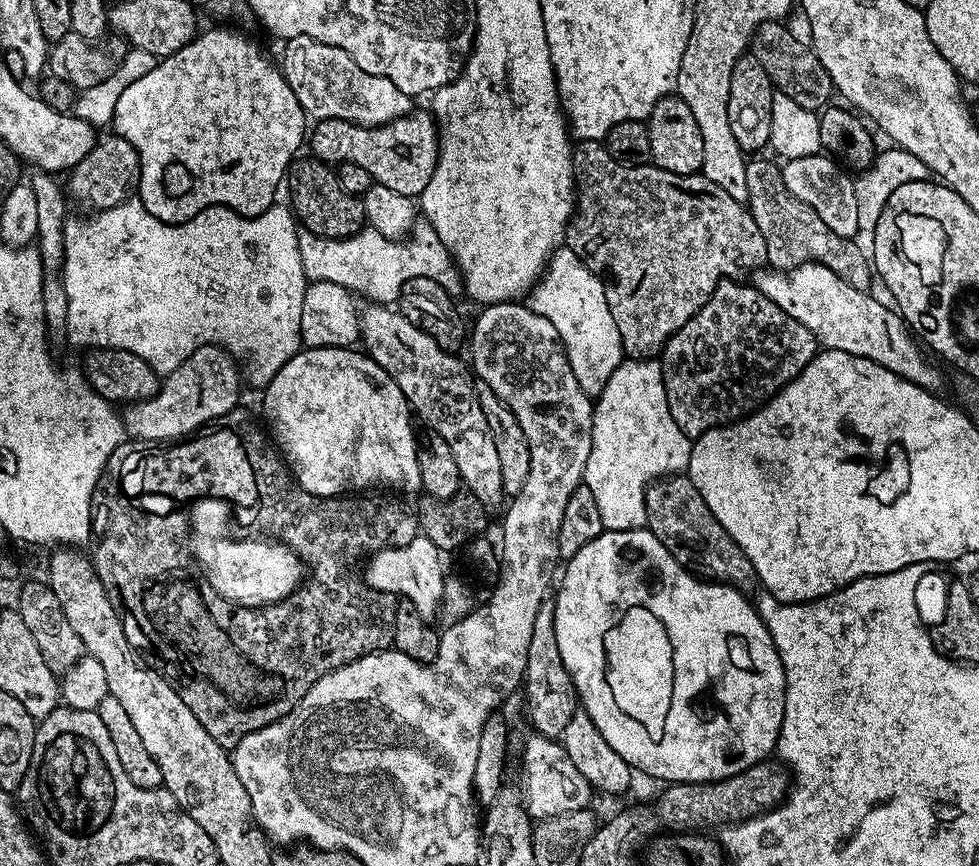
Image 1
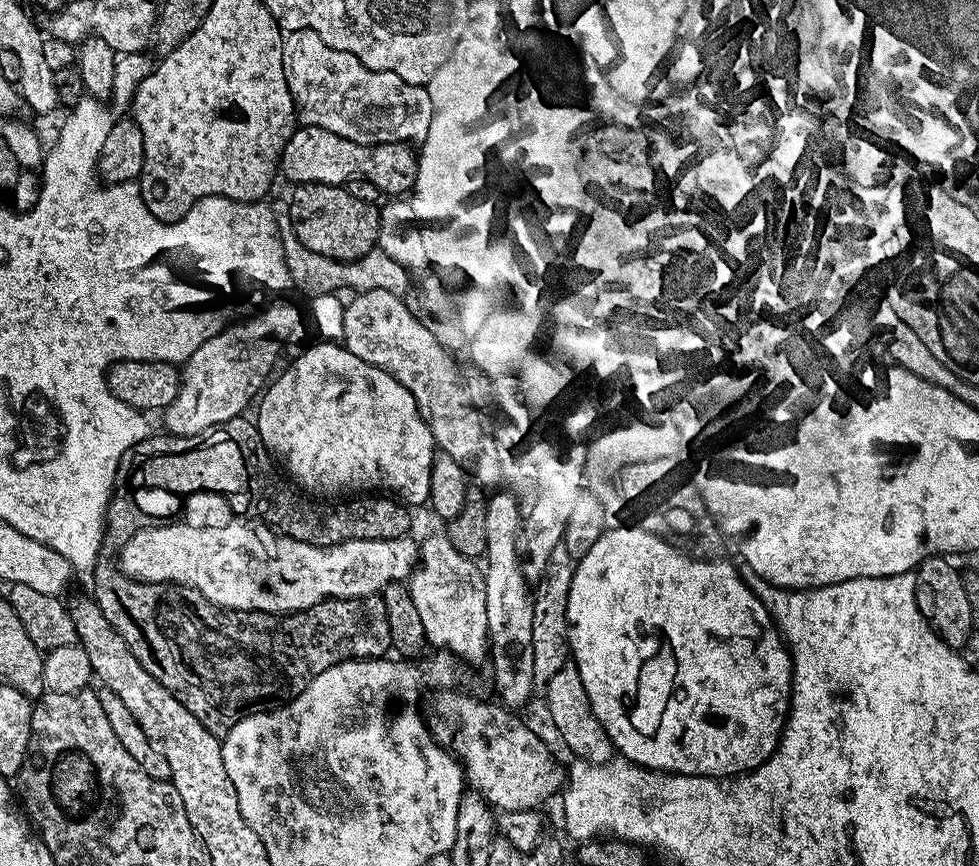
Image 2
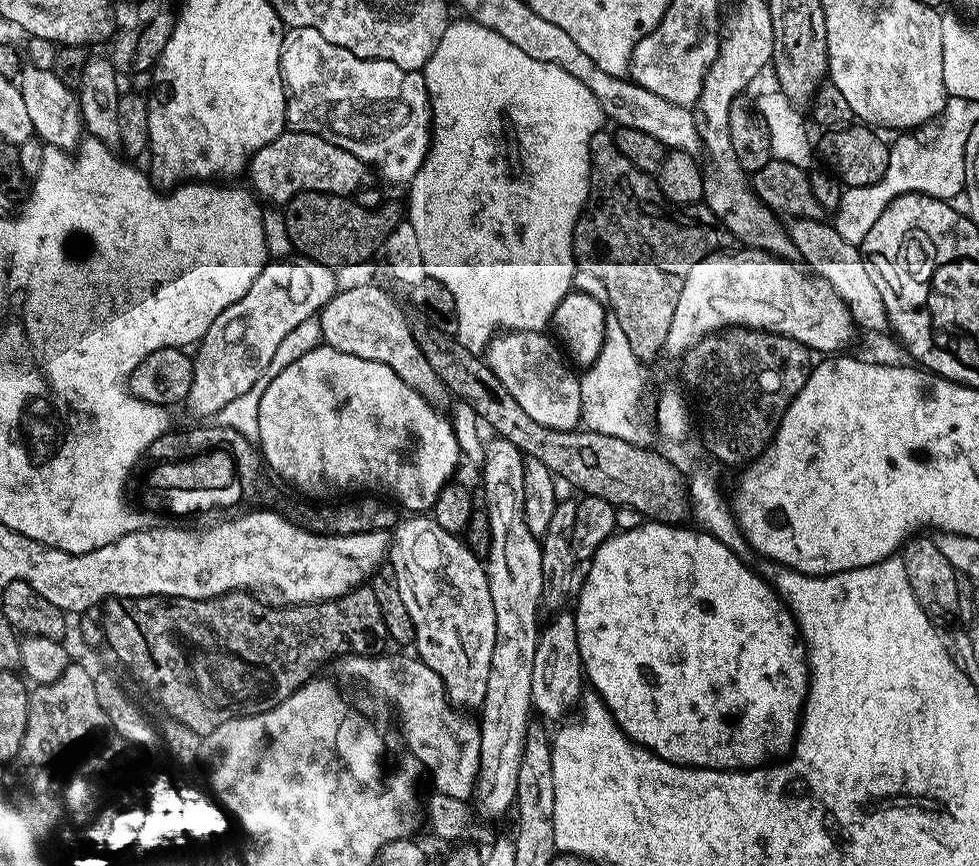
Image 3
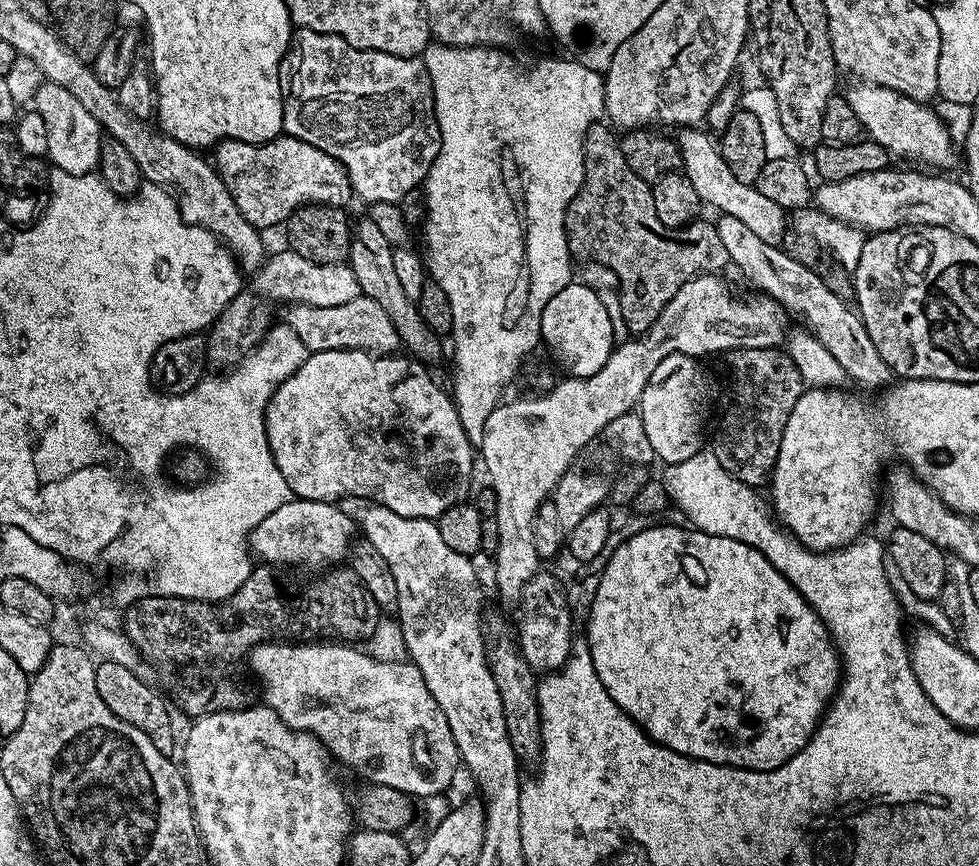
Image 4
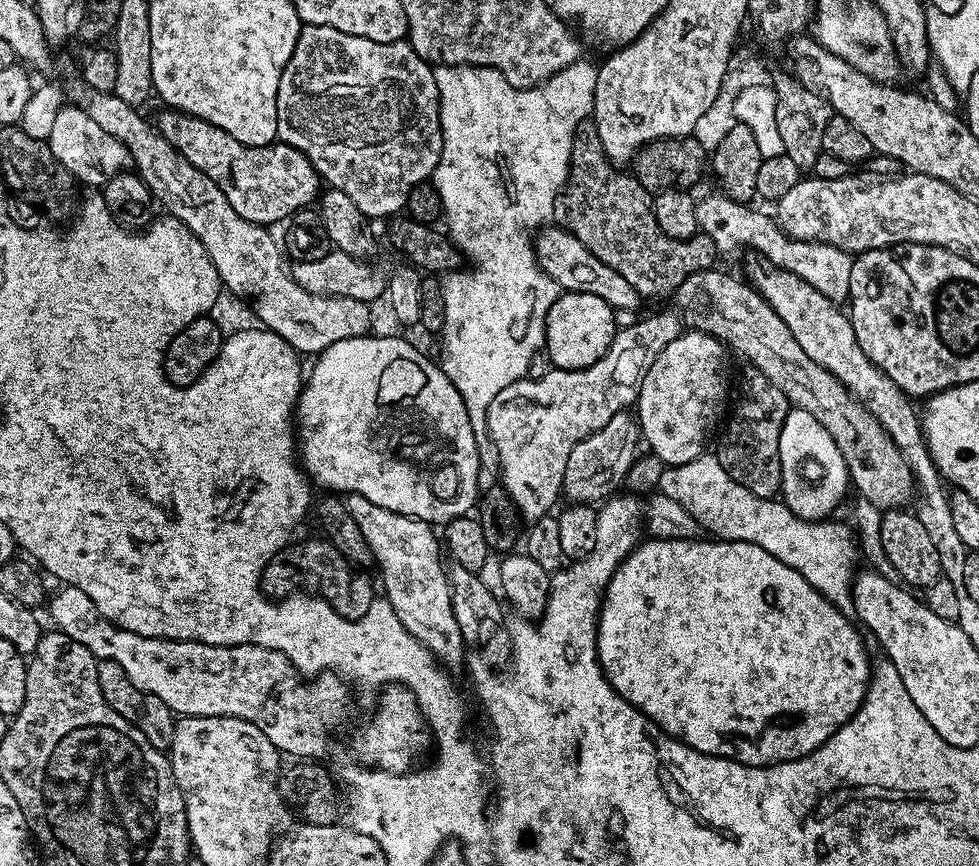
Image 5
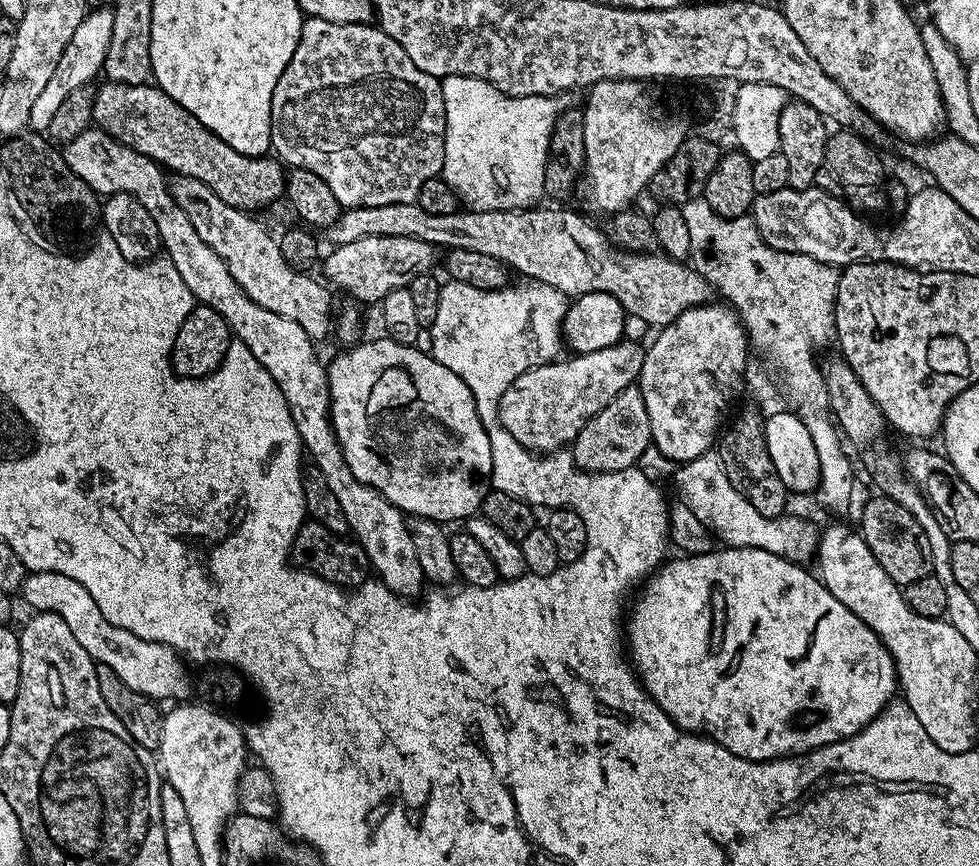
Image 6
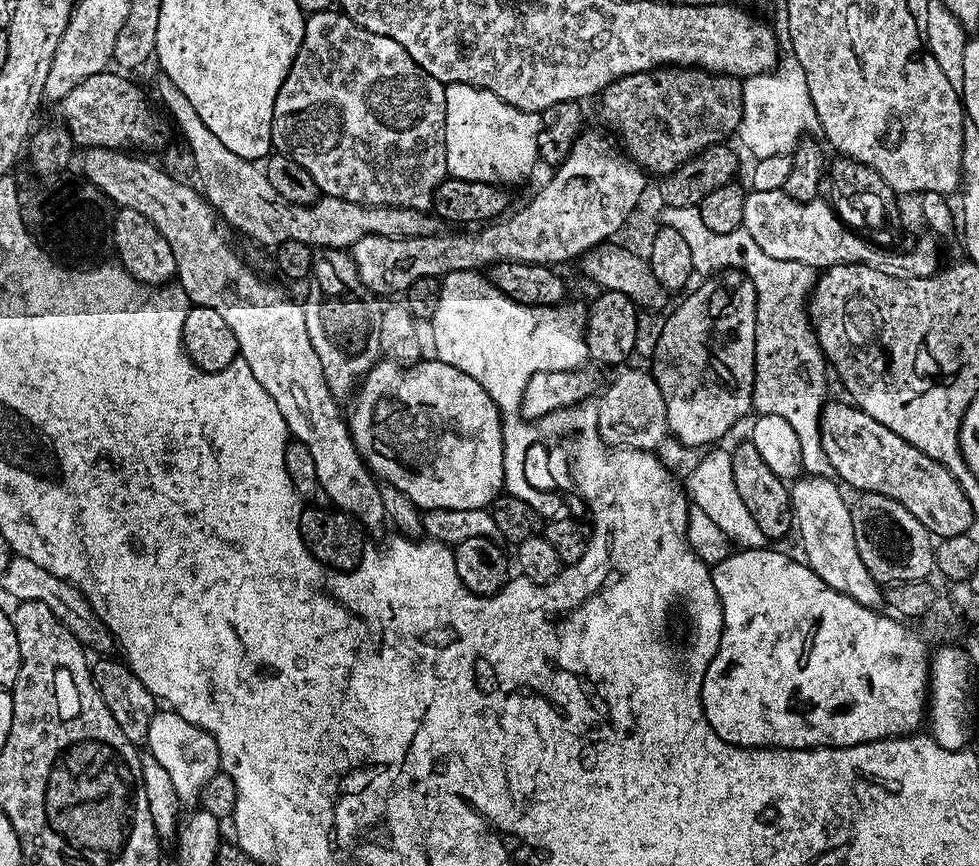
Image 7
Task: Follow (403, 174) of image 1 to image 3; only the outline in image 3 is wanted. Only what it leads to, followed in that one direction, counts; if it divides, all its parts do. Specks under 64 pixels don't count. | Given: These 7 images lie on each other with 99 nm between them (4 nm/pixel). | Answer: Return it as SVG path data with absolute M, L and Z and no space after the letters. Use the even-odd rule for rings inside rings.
M286 130L274 142L262 146L252 156L246 176L252 179L250 188L261 201L272 206L283 206L300 192L332 192L336 196L348 196L357 187L356 175L365 171L366 165L354 154L334 146L326 138L309 132Z

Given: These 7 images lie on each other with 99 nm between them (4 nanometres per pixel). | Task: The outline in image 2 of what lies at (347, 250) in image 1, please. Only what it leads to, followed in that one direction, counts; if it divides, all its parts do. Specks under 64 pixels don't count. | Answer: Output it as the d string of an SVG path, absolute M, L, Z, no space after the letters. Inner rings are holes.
M287 197L273 199L270 206L275 224L278 226L287 269L290 271L296 290L300 289L313 297L329 295L341 291L340 288L350 288L352 289L350 291L358 294L370 290L384 290L386 293L399 297L403 297L404 293L408 291L412 281L409 271L404 267L398 267L397 263L384 251L375 248L362 258L351 261L330 259L322 254L315 254L314 251L307 250L294 234L293 222L290 219L289 199Z

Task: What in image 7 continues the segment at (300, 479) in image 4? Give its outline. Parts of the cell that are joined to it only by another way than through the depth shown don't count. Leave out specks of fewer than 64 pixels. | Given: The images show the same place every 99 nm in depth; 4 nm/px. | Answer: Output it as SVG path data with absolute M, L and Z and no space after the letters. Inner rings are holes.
M435 358L407 366L381 359L363 376L351 404L352 413L347 413L346 423L358 454L377 481L397 487L418 509L433 512L488 508L505 491L500 411L470 374L462 374L462 370L454 370L454 366Z

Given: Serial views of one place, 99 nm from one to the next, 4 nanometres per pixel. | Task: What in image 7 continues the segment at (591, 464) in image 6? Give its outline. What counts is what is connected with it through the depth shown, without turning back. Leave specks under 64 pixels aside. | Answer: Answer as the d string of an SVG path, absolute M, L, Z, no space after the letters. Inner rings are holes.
M625 367L612 380L612 385L604 392L604 397L596 404L598 422L596 429L608 446L627 446L634 450L651 452L665 436L669 435L666 422L666 404L662 392L658 390L651 371Z

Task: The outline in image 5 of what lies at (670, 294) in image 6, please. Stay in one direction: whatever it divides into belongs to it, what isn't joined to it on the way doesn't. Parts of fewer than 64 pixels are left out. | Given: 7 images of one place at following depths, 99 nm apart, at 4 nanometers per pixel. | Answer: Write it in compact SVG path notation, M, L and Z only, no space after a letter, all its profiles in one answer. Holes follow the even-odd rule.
M545 226L539 229L534 236L534 247L540 269L555 284L560 285L561 289L597 295L615 310L636 308L642 304L642 298L634 290L634 286L630 286L630 282L626 282L626 278L622 278L622 274L618 274L618 270L614 270L610 266L606 266L606 262L594 258L594 254L590 254L590 250L567 229L559 226ZM715 267L703 268L687 276L674 293L675 307L685 317L692 316L697 329L720 337L731 351L733 348L736 352L744 352L745 358L756 367L753 369L770 378L770 382L786 394L791 407L814 414L814 418L826 426L838 450L842 450L851 487L855 491L857 488L861 497L881 510L900 510L911 505L914 500L911 468L878 418L830 370L818 365L798 346L786 322L782 322L747 279L739 276L739 280L728 272L716 271Z

